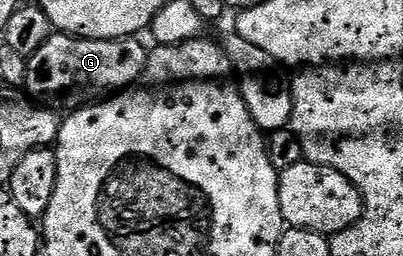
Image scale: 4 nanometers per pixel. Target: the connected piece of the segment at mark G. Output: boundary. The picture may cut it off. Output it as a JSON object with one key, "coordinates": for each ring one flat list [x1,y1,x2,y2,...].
{"coordinates":[[52,33,51,37,45,40,45,44,41,44,41,48,37,48,37,52,33,52,27,58,25,90,28,92,26,93,36,94,36,96,31,96,39,100,47,100,43,98,55,98,58,94,75,94,78,90,122,91,138,79,143,66,147,63,148,51,143,50,139,40,135,36,130,38,76,38,74,34]]}

